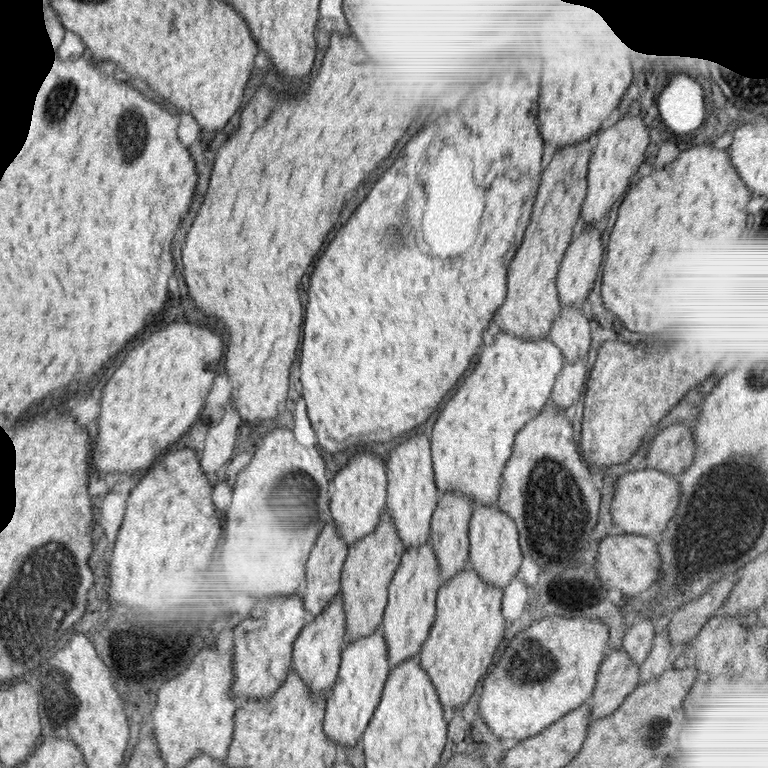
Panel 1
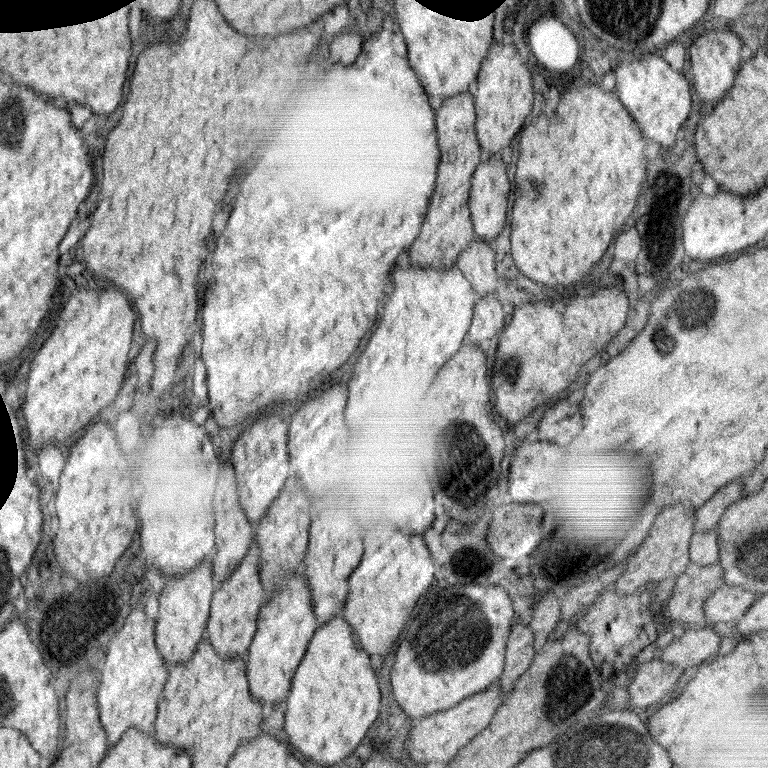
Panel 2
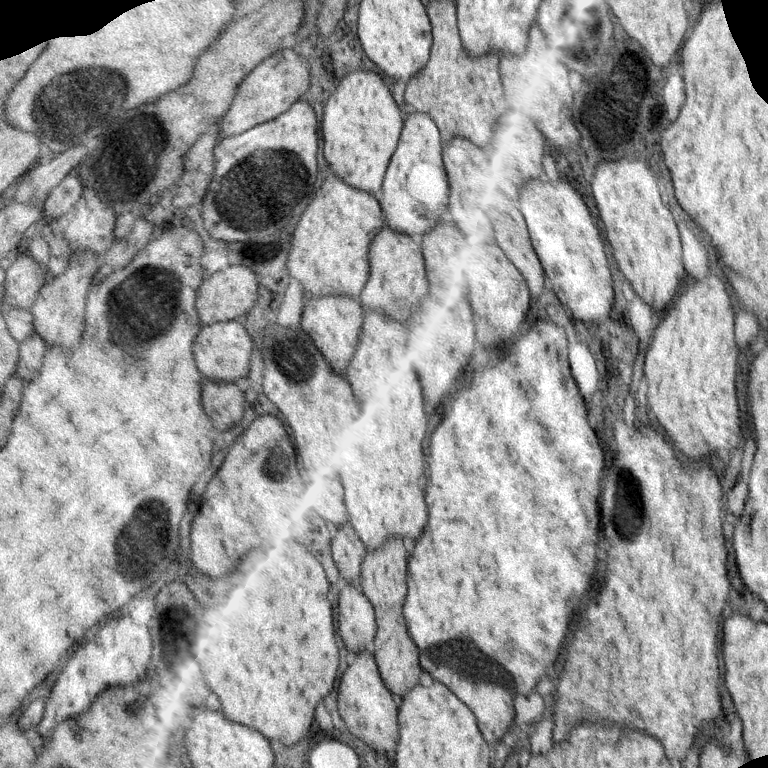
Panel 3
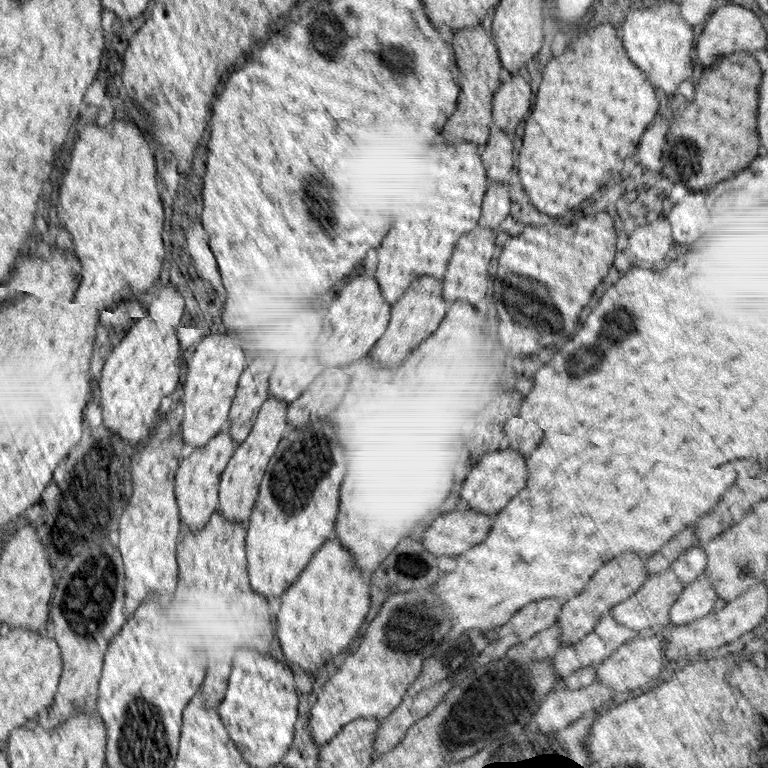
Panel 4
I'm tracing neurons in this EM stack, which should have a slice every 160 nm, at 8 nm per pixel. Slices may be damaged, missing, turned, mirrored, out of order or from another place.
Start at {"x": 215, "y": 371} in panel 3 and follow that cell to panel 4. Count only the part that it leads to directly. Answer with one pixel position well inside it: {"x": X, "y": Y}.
{"x": 497, "y": 478}

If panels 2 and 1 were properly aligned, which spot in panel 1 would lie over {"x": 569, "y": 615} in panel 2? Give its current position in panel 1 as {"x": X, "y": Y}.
{"x": 649, "y": 660}

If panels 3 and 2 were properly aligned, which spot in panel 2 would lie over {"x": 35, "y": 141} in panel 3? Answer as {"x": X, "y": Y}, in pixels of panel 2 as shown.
{"x": 630, "y": 736}

